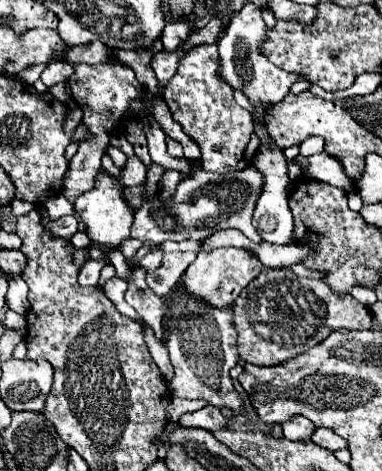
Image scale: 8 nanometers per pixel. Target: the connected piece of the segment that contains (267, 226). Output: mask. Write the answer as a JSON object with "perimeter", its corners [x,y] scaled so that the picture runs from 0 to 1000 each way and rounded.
{"perimeter":[[[681,310],[675,314],[675,327],[670,327],[670,344],[660,344],[691,374],[691,403],[675,420],[675,433],[670,433],[670,446],[665,446],[665,467],[660,467],[660,480],[670,484],[675,501],[691,510],[691,514],[707,514],[707,518],[764,518],[770,514],[770,459],[759,450],[759,437],[754,437],[754,412],[749,412],[749,395],[759,391],[759,378],[754,378],[754,357],[749,357],[749,335],[738,327],[738,318],[728,310]]]}

